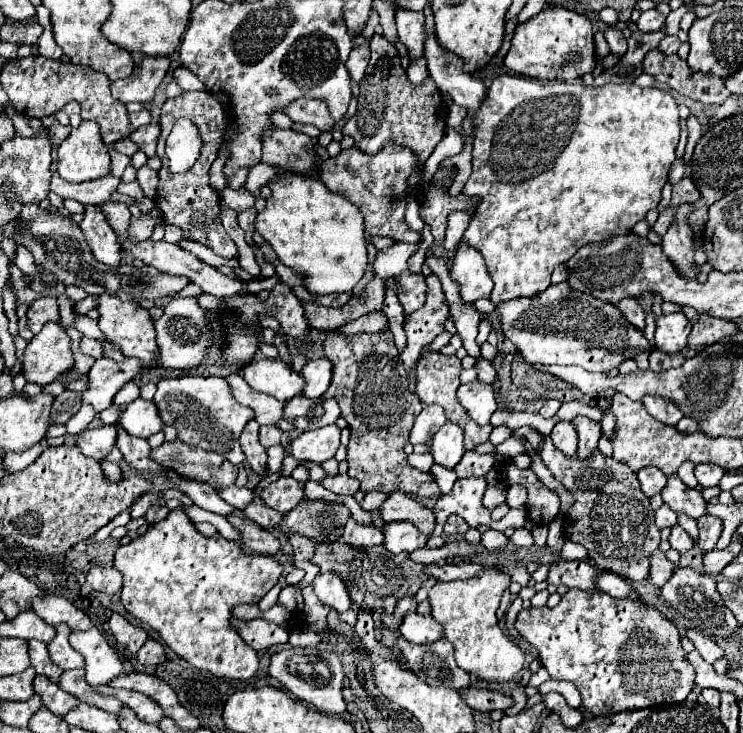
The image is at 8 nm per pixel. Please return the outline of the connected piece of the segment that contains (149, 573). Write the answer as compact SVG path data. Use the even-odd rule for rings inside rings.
M182 507L170 511L164 521L154 523L144 535L122 547L114 555L114 567L124 577L120 601L132 617L148 623L154 631L158 631L166 645L196 669L204 669L216 677L226 679L252 679L258 673L260 661L256 651L244 643L238 631L232 629L230 621L232 609L236 605L260 601L278 583L282 567L276 559L248 555L236 543L226 541L224 537L214 539L200 535Z

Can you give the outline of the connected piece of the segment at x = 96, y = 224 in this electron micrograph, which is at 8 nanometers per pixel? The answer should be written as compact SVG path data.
M86 205L84 221L80 223L86 235L86 241L94 253L94 257L104 265L120 265L122 253L116 243L116 233L106 221L106 215L100 205Z

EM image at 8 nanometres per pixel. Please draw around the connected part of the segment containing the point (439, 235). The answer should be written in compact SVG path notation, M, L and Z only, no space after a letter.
M434 185L428 187L426 207L420 209L420 217L432 227L432 235L434 235L436 243L440 243L440 241L444 239L448 213L452 213L452 211L456 211L456 209L474 211L470 197L466 197L466 195L450 197L448 191L444 191L444 189L440 189L440 187L434 187Z

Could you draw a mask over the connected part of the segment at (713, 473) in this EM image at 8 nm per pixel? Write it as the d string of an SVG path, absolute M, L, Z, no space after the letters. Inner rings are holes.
M700 463L700 465L696 465L694 473L702 487L716 487L726 471L714 463Z

